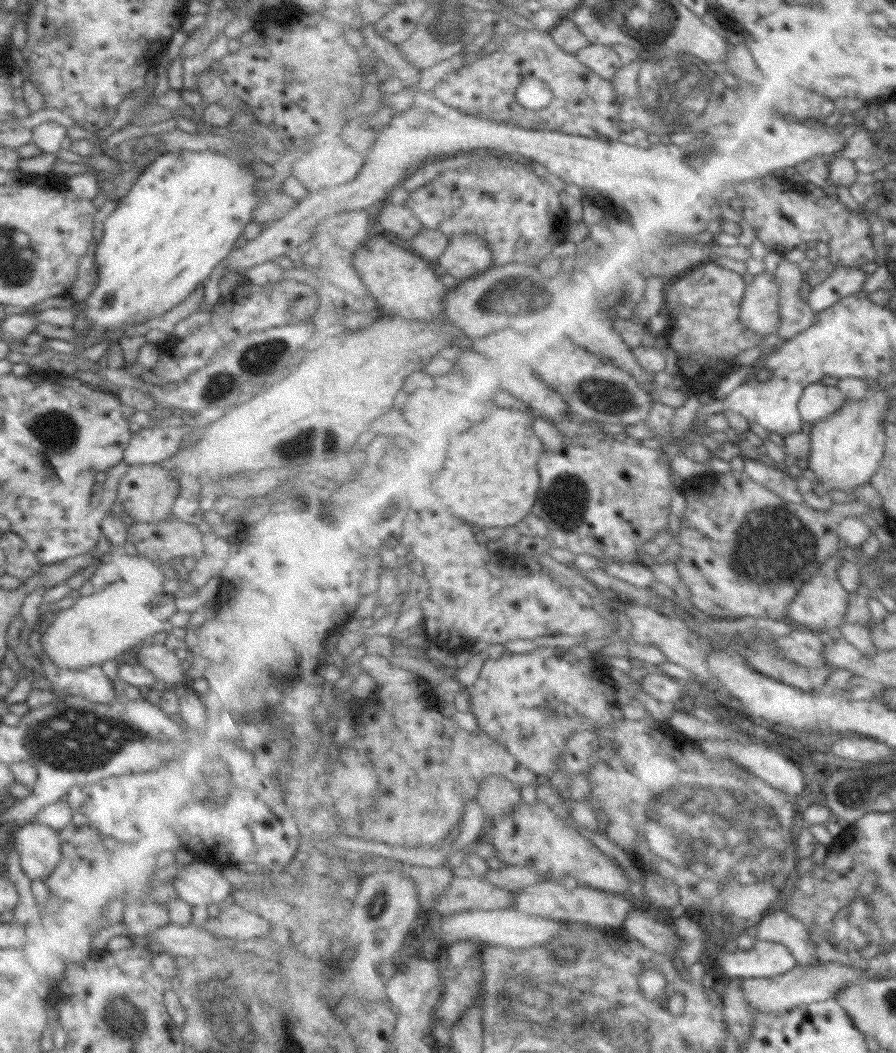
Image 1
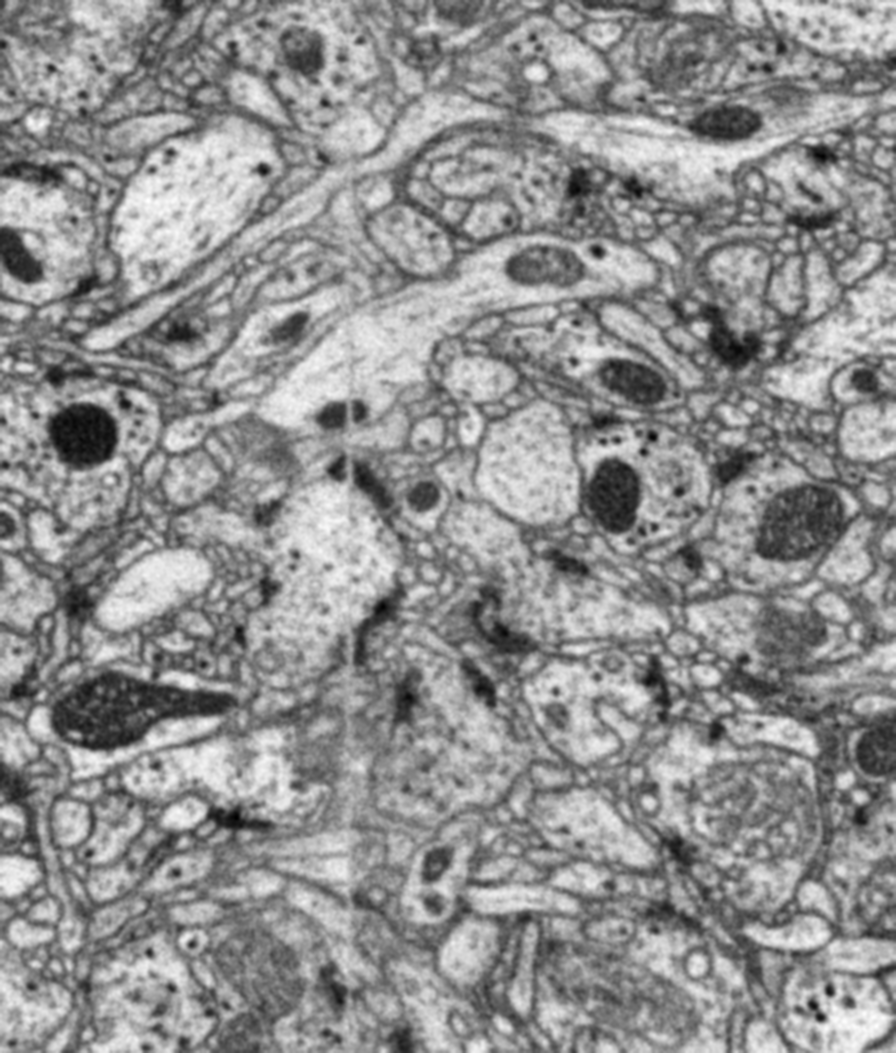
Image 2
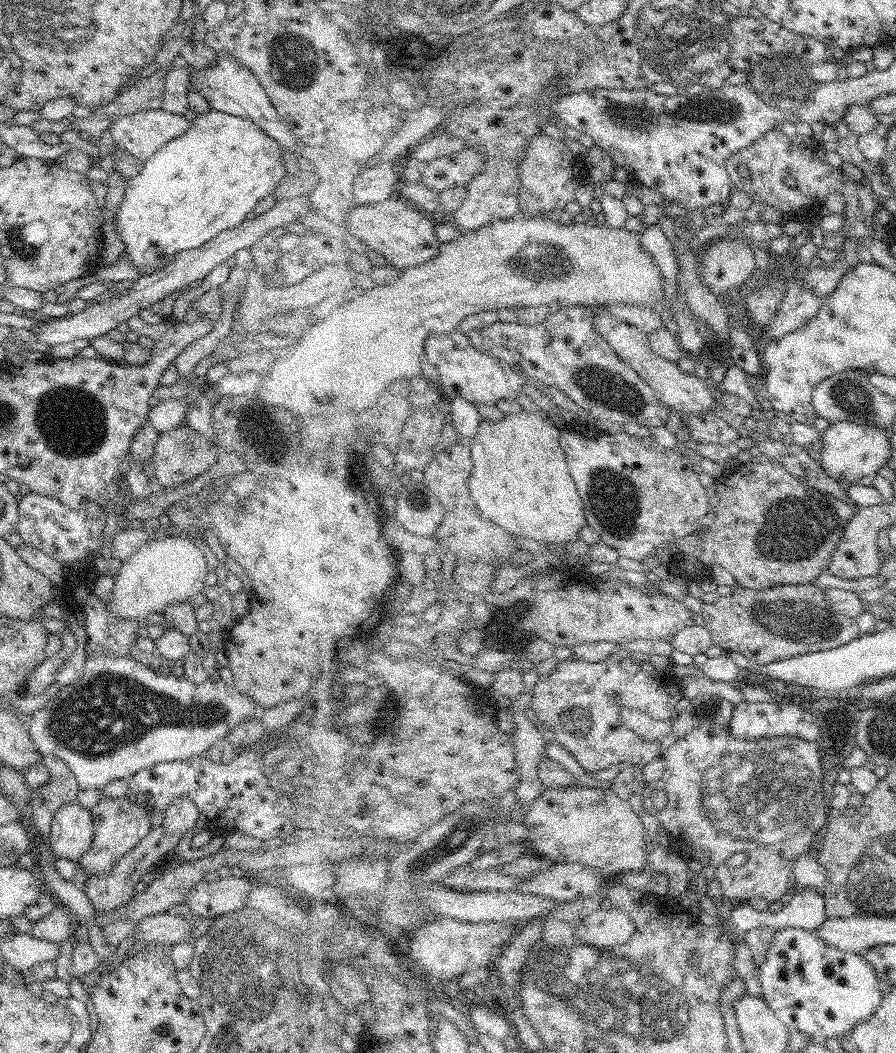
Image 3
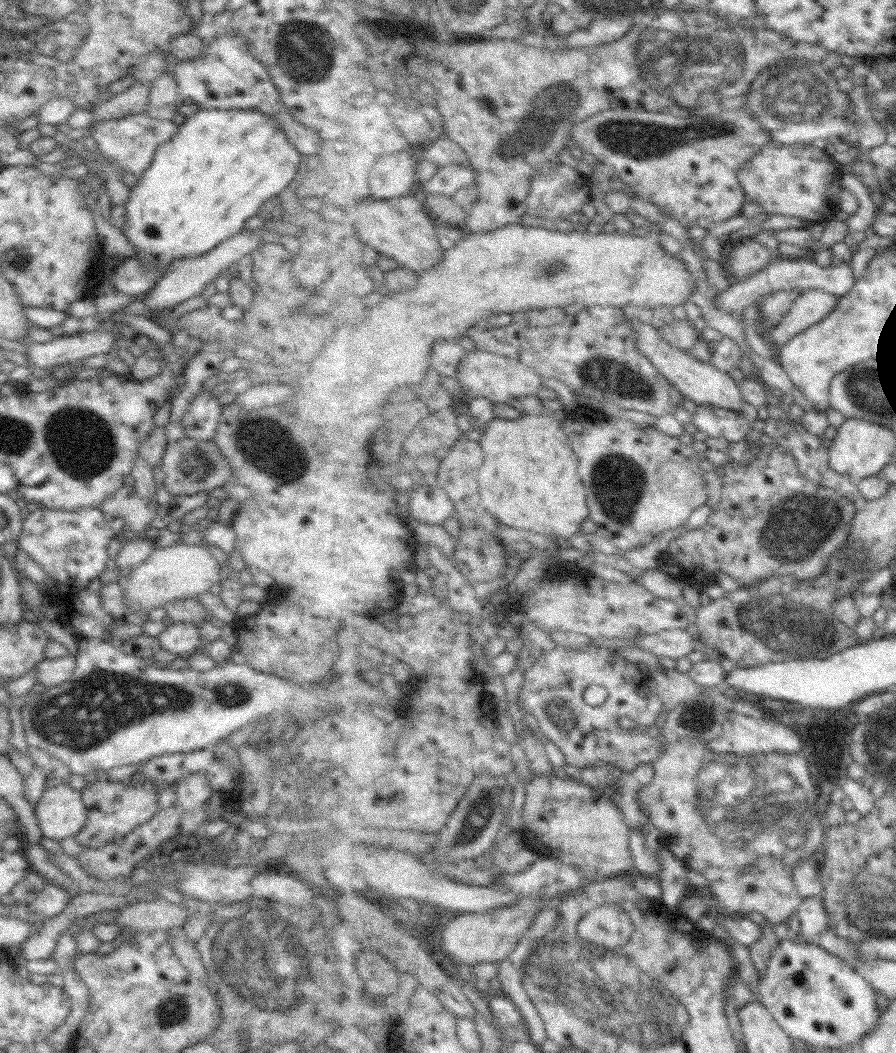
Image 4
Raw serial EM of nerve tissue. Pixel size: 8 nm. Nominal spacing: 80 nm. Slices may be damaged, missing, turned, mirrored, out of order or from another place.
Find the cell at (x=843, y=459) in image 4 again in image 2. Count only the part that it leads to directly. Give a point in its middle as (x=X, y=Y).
(x=870, y=433)

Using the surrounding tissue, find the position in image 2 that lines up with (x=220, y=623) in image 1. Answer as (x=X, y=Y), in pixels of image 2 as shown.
(x=269, y=606)

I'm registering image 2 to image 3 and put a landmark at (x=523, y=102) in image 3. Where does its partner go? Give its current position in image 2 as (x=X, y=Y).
(x=523, y=118)

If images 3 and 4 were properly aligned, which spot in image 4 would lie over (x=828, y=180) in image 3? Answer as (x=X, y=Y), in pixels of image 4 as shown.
(x=842, y=188)

